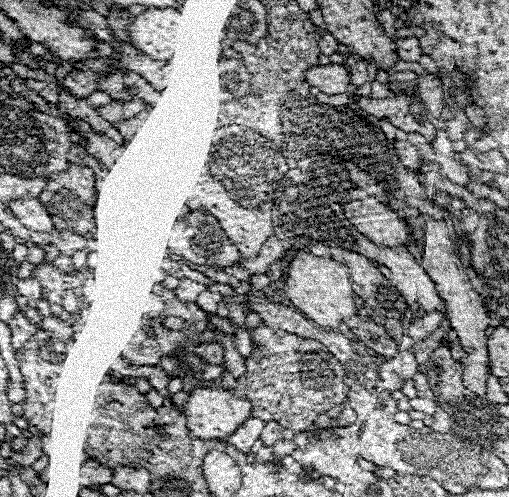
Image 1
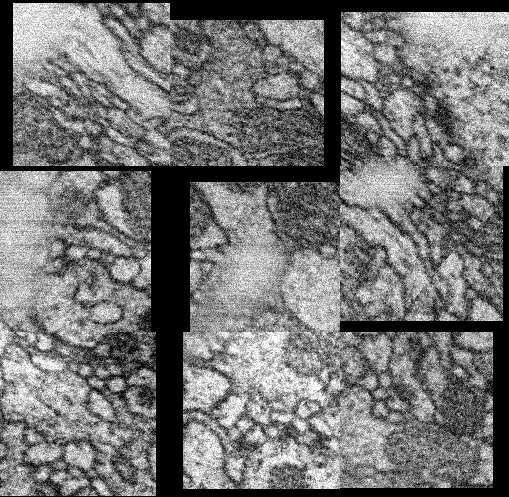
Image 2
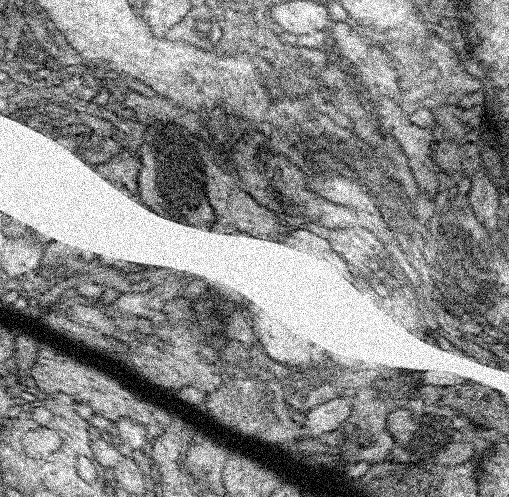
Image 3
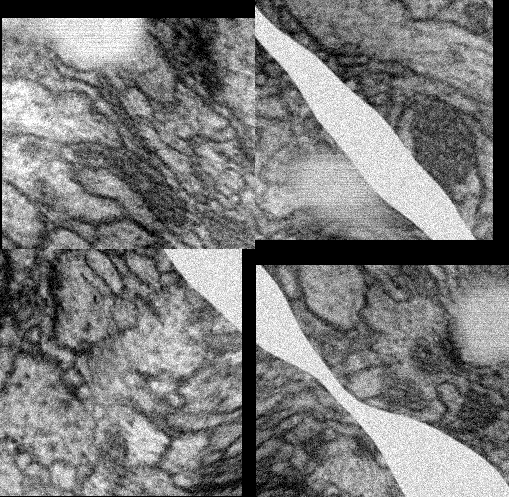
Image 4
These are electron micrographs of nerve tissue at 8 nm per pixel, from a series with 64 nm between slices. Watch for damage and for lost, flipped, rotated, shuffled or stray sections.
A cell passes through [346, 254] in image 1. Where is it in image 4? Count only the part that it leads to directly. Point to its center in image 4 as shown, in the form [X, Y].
[402, 274]

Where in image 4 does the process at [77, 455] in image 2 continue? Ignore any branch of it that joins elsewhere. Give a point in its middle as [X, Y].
[63, 474]

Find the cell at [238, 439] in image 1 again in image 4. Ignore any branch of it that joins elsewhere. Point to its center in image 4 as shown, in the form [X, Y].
[187, 453]

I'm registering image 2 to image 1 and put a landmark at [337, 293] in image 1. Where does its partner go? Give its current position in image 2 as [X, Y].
[331, 292]

